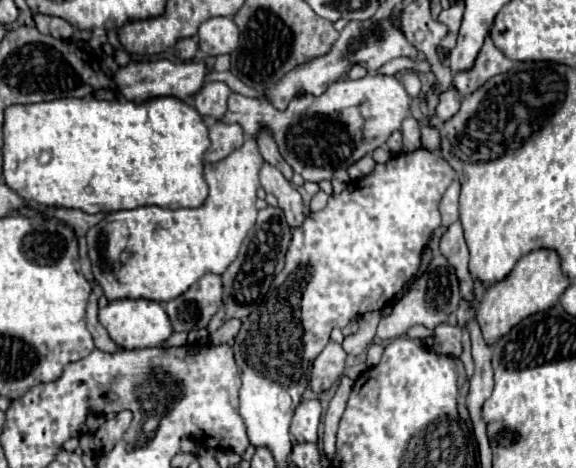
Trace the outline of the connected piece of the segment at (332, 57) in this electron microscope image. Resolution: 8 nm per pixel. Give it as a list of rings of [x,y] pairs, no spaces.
[[[354,20],[354,22],[348,22],[344,26],[344,30],[340,32],[340,38],[334,42],[332,50],[326,56],[312,60],[310,64],[302,64],[302,66],[294,68],[288,76],[284,76],[278,84],[274,84],[272,90],[268,90],[268,96],[270,96],[276,110],[286,110],[288,102],[296,96],[296,92],[300,88],[304,88],[312,96],[320,96],[322,92],[326,92],[326,88],[332,82],[344,78],[348,74],[350,66],[360,64],[368,72],[376,72],[382,64],[394,60],[398,56],[414,60],[418,56],[418,50],[406,40],[406,36],[402,36],[402,32],[396,26],[392,26],[390,20],[382,20],[382,22],[372,22],[372,20],[358,22],[358,20]]]

